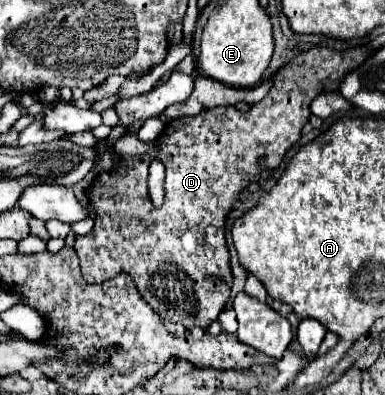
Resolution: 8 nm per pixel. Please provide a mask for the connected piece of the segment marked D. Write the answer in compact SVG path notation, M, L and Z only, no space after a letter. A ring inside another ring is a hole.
M313 47L301 55L297 55L295 59L291 59L287 65L283 65L275 77L275 83L271 87L271 91L267 93L267 97L263 97L259 103L251 105L251 109L247 113L239 113L235 111L235 107L217 107L213 111L201 111L201 115L193 115L193 117L181 117L181 119L171 119L169 123L165 123L165 129L163 133L153 141L153 143L141 143L141 139L137 139L137 135L121 135L115 143L115 153L119 157L117 165L113 171L107 171L107 173L99 173L95 177L95 181L89 185L87 189L87 199L89 203L93 205L95 209L95 225L93 229L85 235L85 237L75 237L75 251L81 259L81 275L85 277L87 283L103 283L105 279L111 279L115 277L119 271L125 271L133 277L135 285L137 285L137 291L141 293L141 297L155 309L155 313L161 317L161 319L171 319L173 323L181 323L187 331L191 331L193 327L201 327L201 329L207 329L213 321L217 321L219 313L225 309L225 303L229 299L229 289L231 289L231 283L233 283L233 275L231 275L231 269L229 269L229 251L227 251L227 243L225 243L225 217L227 213L231 211L231 205L233 201L237 199L237 193L247 187L251 181L259 181L259 179L265 179L269 177L269 173L281 163L285 151L299 141L301 137L301 127L307 123L311 111L309 111L309 105L311 101L325 93L325 85L327 85L327 91L337 91L339 87L339 81L351 71L355 69L357 65L361 65L365 61L365 57L369 55L369 51L365 51L363 47L353 47L353 49L345 49L343 53L341 51L335 51L335 49L329 49L329 47ZM157 157L161 159L161 163L165 165L165 171L167 171L167 177L165 177L165 201L161 207L155 207L151 197L149 197L149 189L147 189L147 177L149 177L149 161Z

